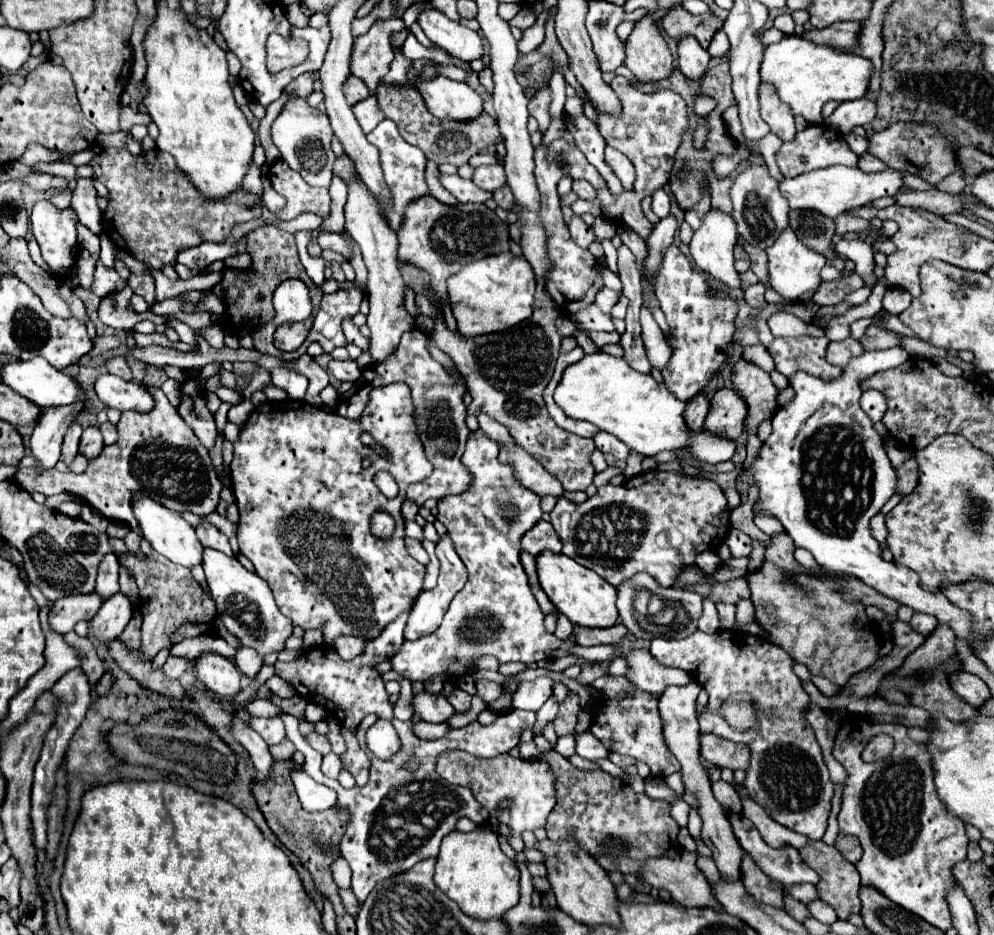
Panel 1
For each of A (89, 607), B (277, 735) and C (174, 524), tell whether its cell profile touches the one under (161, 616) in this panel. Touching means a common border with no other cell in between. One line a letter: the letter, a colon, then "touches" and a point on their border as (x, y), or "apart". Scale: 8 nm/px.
A: apart
B: apart
C: touches (171, 560)

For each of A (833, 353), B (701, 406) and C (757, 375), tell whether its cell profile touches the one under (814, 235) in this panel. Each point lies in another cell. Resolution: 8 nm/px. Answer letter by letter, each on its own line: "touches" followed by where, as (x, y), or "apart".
A: apart
B: apart
C: apart

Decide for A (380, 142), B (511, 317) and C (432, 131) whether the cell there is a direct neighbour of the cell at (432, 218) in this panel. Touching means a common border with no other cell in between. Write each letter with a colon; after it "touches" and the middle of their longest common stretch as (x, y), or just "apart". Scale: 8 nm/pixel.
A: touches (406, 206)
B: touches (470, 262)
C: apart

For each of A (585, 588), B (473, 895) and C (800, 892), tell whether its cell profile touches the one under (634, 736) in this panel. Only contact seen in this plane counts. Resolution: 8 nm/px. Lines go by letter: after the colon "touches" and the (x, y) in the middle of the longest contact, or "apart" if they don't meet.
A: apart
B: apart
C: apart

